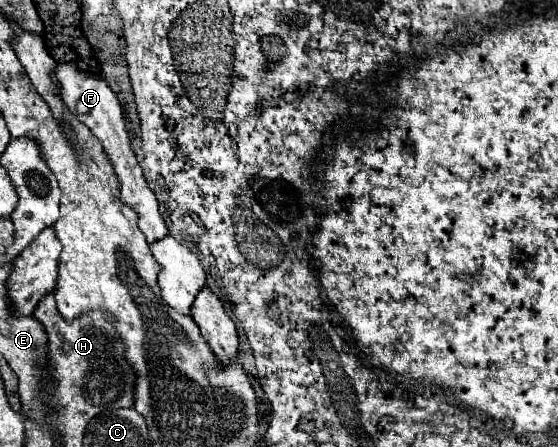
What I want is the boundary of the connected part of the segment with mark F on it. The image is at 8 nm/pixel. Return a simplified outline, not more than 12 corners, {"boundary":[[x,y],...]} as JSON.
{"boundary":[[58,64],[60,96],[112,158],[120,198],[148,244],[166,236],[102,76]]}

